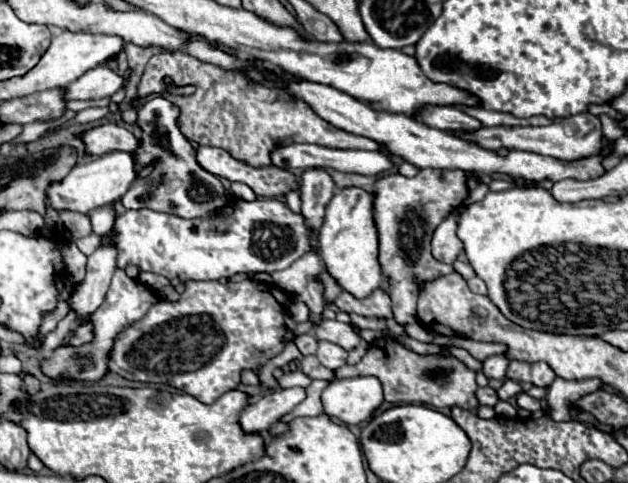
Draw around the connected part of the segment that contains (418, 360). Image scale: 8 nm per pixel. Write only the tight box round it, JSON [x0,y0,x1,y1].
[300,338,478,408]

